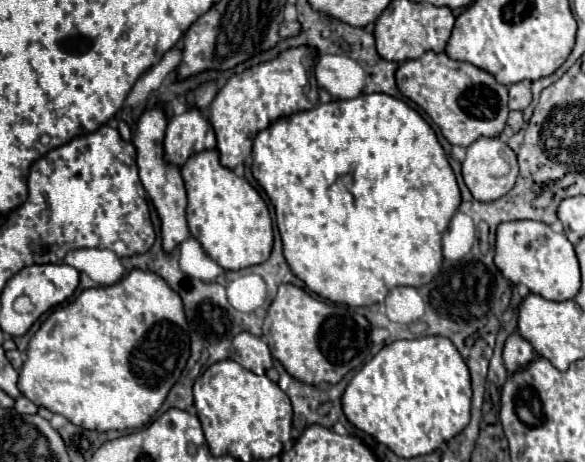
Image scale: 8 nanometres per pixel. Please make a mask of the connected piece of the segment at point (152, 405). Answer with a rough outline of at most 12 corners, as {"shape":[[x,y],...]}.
{"shape":[[130,270],[56,308],[18,388],[142,428],[190,356],[182,298]]}

